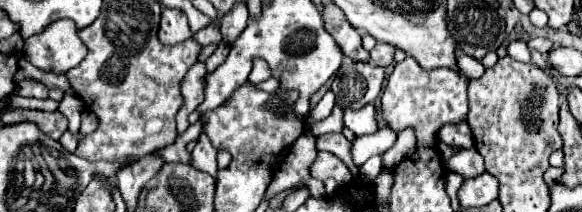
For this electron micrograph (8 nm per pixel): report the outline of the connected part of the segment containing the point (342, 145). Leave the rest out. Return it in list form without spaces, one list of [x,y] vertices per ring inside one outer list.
[[[326,133],[326,135],[320,135],[316,139],[316,149],[318,151],[330,151],[330,153],[334,153],[338,159],[342,159],[348,165],[348,169],[352,171],[354,177],[358,175],[358,167],[354,167],[352,157],[350,157],[350,141],[342,133]]]

